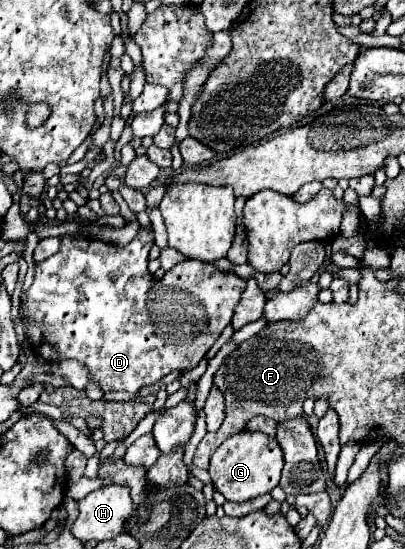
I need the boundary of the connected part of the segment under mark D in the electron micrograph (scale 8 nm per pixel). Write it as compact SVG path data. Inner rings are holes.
M140 227L138 235L128 243L128 245L112 245L112 243L104 243L98 239L86 239L86 237L74 237L74 235L62 235L60 237L60 249L42 261L42 265L38 263L34 267L34 283L32 287L26 291L26 303L22 305L22 319L24 319L24 329L26 335L30 339L32 349L48 359L48 361L58 361L58 359L76 359L82 365L88 367L90 373L90 381L98 383L100 389L106 391L128 391L130 395L136 395L142 387L154 385L158 383L164 375L172 373L172 371L188 371L194 369L200 359L206 355L206 351L212 347L212 343L220 337L220 333L224 331L226 325L230 325L232 321L232 311L236 307L236 303L240 301L240 295L246 287L246 281L234 273L228 271L220 271L210 263L200 263L200 261L190 261L190 263L178 263L174 269L166 271L166 275L156 281L148 271L149 251L150 247L154 245L154 231L152 227L144 229Z

